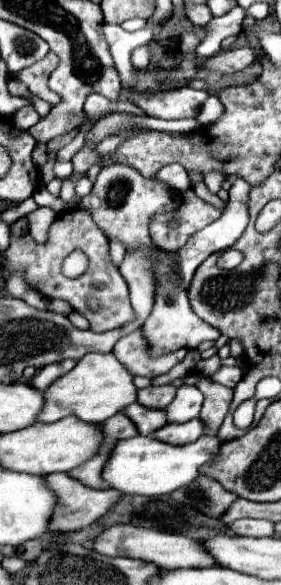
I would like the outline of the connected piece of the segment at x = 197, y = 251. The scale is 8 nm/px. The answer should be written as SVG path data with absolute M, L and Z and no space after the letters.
M236 179L234 185L230 187L230 199L228 199L228 207L222 211L222 215L208 227L204 227L202 231L194 233L188 243L178 251L178 265L176 265L176 273L180 275L180 283L186 287L194 275L194 271L198 269L198 265L212 255L214 251L222 251L222 249L230 249L234 245L234 241L238 241L238 237L242 237L244 229L248 227L248 193L250 193L250 185L244 179Z

